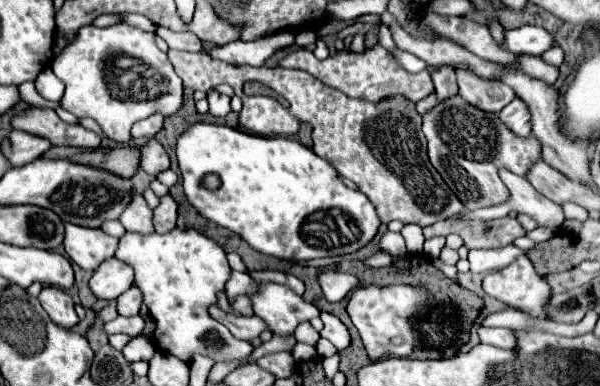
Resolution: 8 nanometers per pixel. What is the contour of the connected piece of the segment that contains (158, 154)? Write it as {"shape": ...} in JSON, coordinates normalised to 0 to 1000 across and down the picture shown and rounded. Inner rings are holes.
{"shape":[[[252,358],[235,389],[238,389],[238,425],[235,430],[238,430],[238,440],[248,456],[262,461],[265,446],[272,446],[272,440],[282,435],[282,404],[278,404],[278,394],[272,389],[272,378],[258,358]]]}

